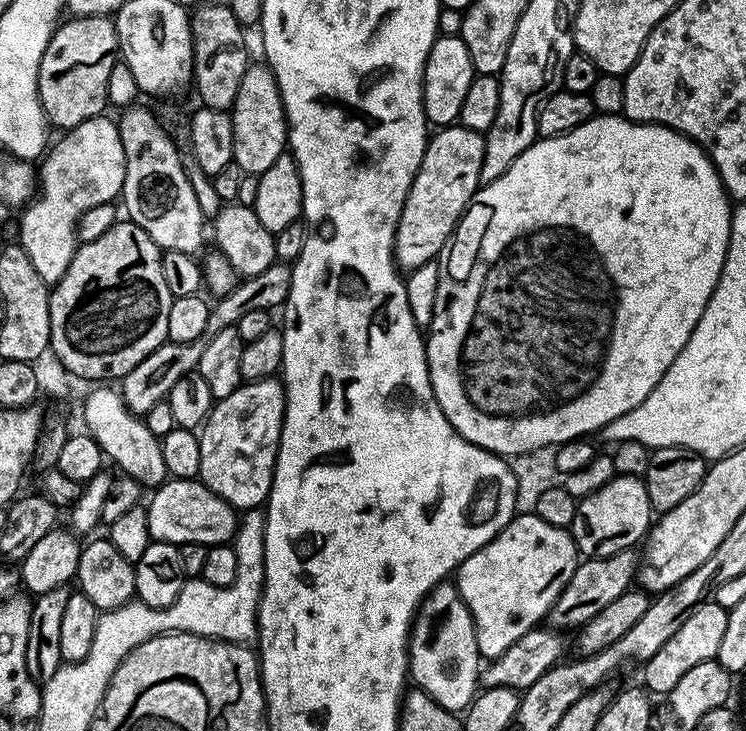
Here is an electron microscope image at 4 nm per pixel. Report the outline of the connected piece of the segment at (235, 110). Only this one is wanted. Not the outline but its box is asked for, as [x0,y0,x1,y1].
[230,63,288,174]

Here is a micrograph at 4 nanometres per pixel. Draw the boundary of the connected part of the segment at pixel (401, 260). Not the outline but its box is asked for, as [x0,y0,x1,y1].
[394,126,484,270]

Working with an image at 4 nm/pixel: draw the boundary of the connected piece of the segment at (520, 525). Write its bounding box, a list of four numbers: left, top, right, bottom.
[454,514,578,658]

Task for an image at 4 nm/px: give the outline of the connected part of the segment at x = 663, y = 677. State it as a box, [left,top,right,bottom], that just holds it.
[642,602,729,694]

